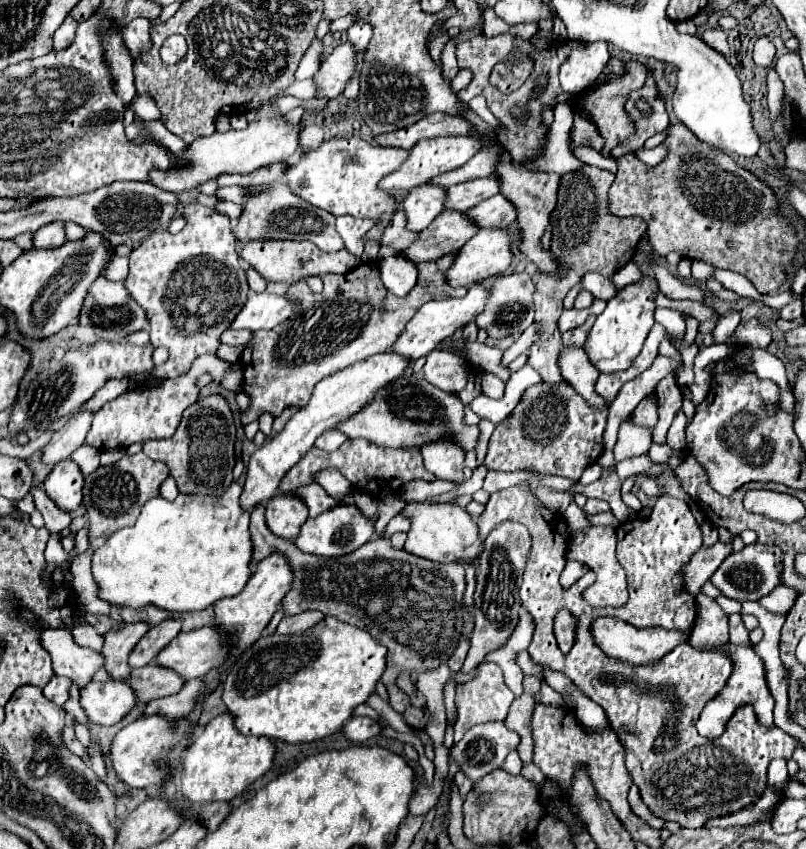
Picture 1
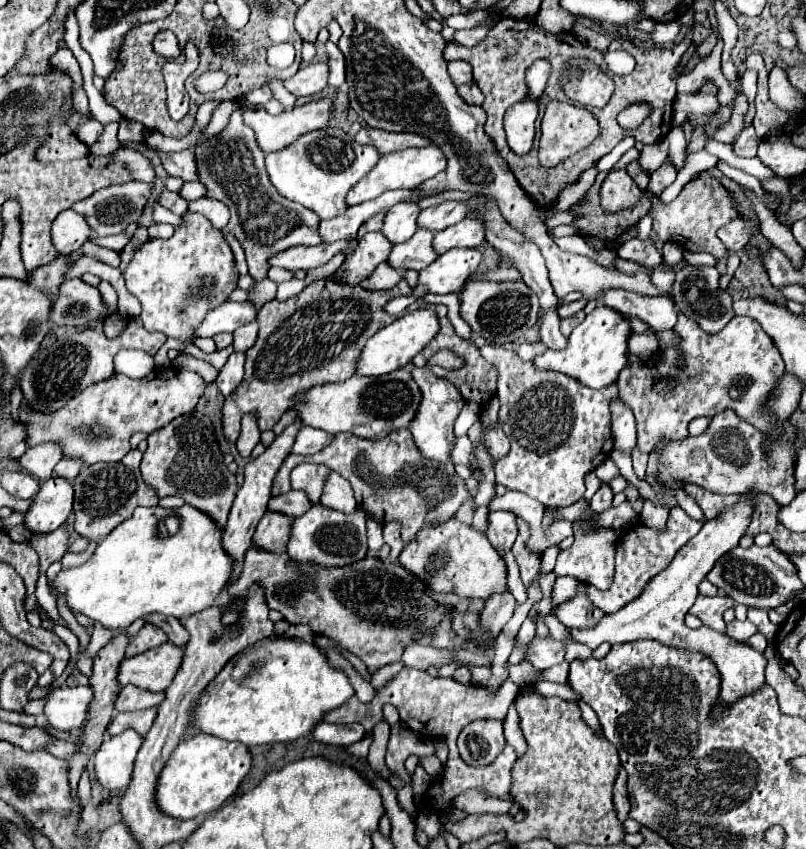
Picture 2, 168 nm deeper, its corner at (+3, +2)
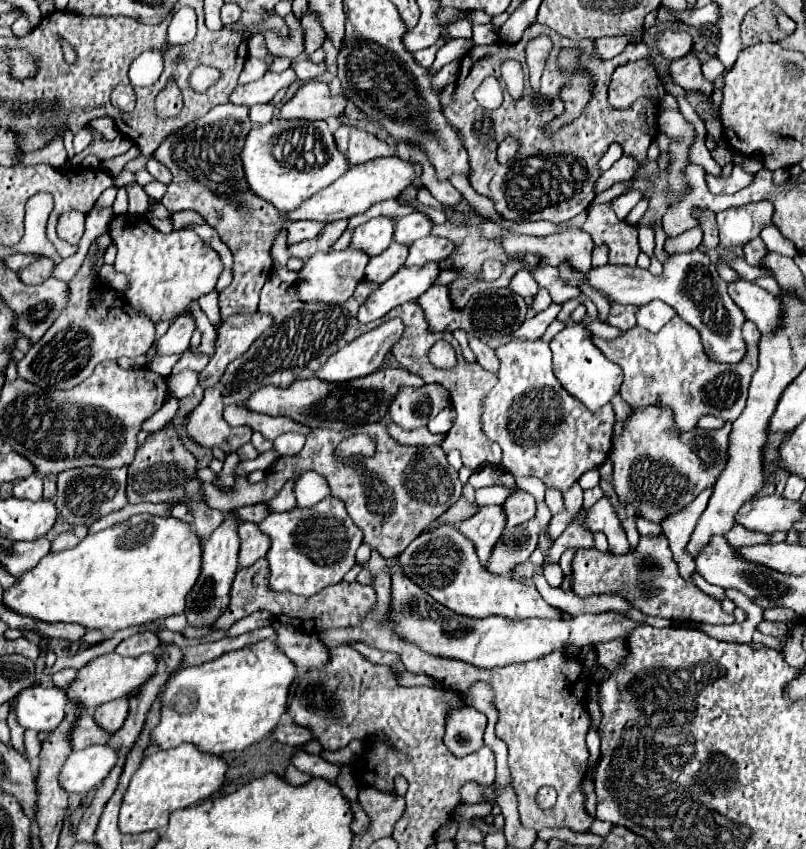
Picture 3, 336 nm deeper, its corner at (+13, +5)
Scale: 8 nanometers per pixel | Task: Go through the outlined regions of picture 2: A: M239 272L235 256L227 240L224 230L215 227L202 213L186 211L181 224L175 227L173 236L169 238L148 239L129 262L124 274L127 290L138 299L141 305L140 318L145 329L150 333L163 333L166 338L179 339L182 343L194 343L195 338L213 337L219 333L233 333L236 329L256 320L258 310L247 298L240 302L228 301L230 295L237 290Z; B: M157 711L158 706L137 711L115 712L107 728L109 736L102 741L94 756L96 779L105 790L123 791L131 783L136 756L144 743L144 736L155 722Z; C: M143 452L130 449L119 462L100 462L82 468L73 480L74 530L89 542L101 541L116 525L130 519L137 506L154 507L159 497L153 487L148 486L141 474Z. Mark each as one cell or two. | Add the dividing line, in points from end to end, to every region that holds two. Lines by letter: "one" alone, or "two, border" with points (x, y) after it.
A: two, border (227, 301), (213, 307), (203, 317), (202, 322), (193, 332), (196, 337)
B: two, border (109, 735), (118, 734), (122, 730), (129, 728), (136, 730), (143, 736)
C: one

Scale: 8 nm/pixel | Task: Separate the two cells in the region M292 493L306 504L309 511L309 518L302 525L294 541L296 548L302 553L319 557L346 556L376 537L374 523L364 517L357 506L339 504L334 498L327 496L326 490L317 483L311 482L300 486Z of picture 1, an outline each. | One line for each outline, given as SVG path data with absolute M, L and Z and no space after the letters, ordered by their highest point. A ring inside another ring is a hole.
M314 482L298 487L298 489L295 489L292 493L294 497L306 504L309 517L317 517L318 514L339 505L338 501L327 496L326 490Z
M339 504L317 517L309 517L294 543L302 553L319 557L340 557L354 553L373 537L376 537L374 523L364 517L357 506Z

